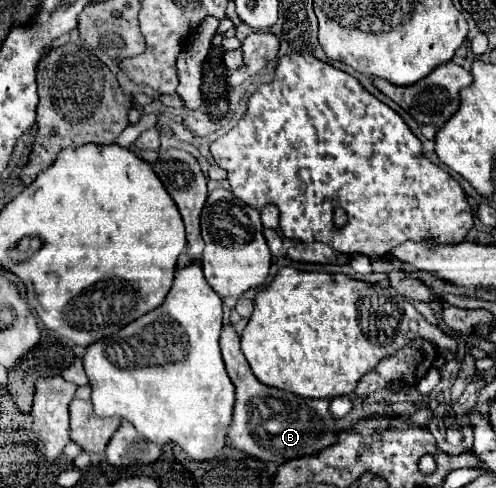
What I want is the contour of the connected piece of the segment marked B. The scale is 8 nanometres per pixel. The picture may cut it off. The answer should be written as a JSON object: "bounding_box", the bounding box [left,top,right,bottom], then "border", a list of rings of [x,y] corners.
{"bounding_box":[220,324,340,464],"border":[[[232,324],[224,326],[220,348],[228,376],[236,386],[236,404],[232,412],[232,422],[228,426],[230,444],[258,460],[276,462],[276,464],[284,464],[294,458],[312,456],[336,444],[340,430],[336,428],[336,418],[330,414],[330,400],[328,398],[304,400],[302,396],[260,384],[260,380],[252,374],[238,342],[240,338],[234,332]]]}

